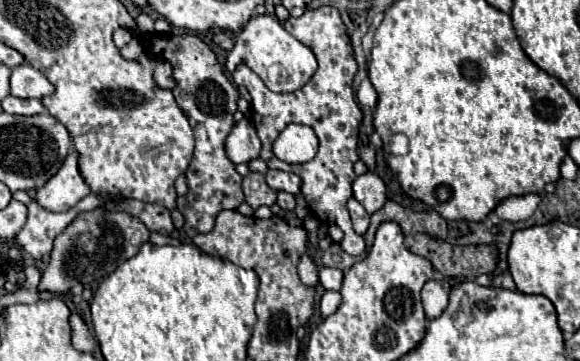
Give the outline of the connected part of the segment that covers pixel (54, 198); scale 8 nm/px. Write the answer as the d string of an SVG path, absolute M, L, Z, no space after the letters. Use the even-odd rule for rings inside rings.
M72 149L58 173L36 191L36 203L46 211L64 213L86 195L90 195L90 189L78 171L78 157Z

